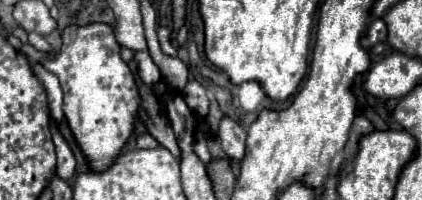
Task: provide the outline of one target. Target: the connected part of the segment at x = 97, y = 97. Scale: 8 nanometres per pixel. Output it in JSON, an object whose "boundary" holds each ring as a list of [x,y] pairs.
{"boundary":[[[88,24],[68,26],[62,34],[62,50],[56,60],[42,66],[60,78],[64,90],[64,114],[72,134],[90,160],[92,170],[106,170],[130,138],[138,114],[140,96],[128,64],[120,58],[120,44],[114,40],[112,26]]]}

